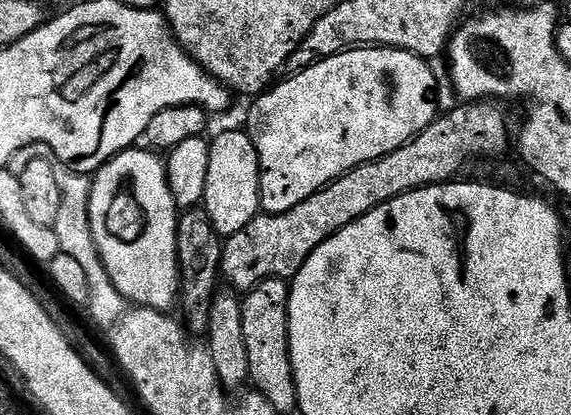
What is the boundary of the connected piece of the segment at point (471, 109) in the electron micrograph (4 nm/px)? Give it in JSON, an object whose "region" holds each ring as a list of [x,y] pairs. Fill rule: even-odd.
{"region":[[[493,100],[458,104],[455,109],[434,118],[426,130],[403,144],[403,148],[347,171],[342,178],[336,178],[329,186],[303,200],[303,204],[282,214],[258,214],[251,224],[224,239],[221,252],[224,281],[229,281],[234,291],[248,292],[268,278],[291,280],[319,244],[376,206],[412,190],[452,182],[468,162],[503,157],[509,150],[509,118],[501,106],[504,105]]]}

